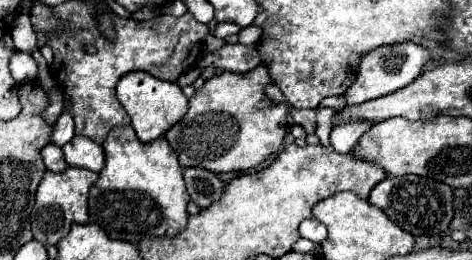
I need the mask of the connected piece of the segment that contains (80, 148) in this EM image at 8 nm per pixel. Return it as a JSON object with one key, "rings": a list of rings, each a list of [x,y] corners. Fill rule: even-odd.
{"rings":[[[74,136],[68,144],[62,146],[62,150],[68,166],[88,168],[92,172],[100,172],[104,168],[104,162],[106,162],[104,150],[100,144],[92,142],[90,138]]]}

